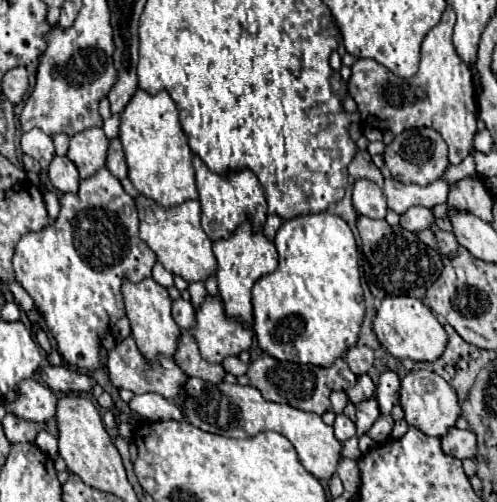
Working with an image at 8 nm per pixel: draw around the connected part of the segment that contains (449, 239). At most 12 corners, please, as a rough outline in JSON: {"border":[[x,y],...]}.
{"border":[[436,224],[434,230],[440,252],[444,256],[452,256],[458,248],[452,232],[438,230]]}

